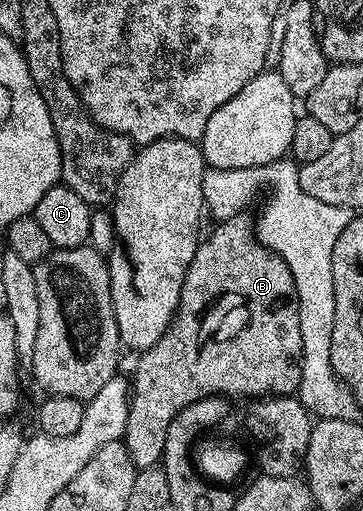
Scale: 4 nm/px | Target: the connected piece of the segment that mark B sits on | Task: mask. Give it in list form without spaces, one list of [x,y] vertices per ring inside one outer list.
[[[245,214],[233,216],[230,220],[218,223],[217,229],[206,235],[200,241],[195,250],[195,258],[191,258],[191,266],[183,278],[183,290],[179,294],[179,306],[173,316],[173,321],[169,324],[169,329],[143,353],[136,357],[137,369],[131,375],[131,391],[129,394],[129,413],[127,414],[127,426],[123,441],[127,454],[137,470],[142,468],[151,468],[162,463],[165,454],[165,439],[167,438],[167,426],[171,426],[171,418],[179,410],[191,406],[191,402],[199,402],[199,398],[208,396],[224,396],[234,398],[233,396],[249,396],[248,398],[264,398],[267,396],[288,396],[296,393],[301,384],[301,331],[299,330],[299,314],[295,297],[295,282],[291,278],[291,270],[285,262],[268,248],[264,248],[256,238],[255,224],[252,219],[248,220]]]

